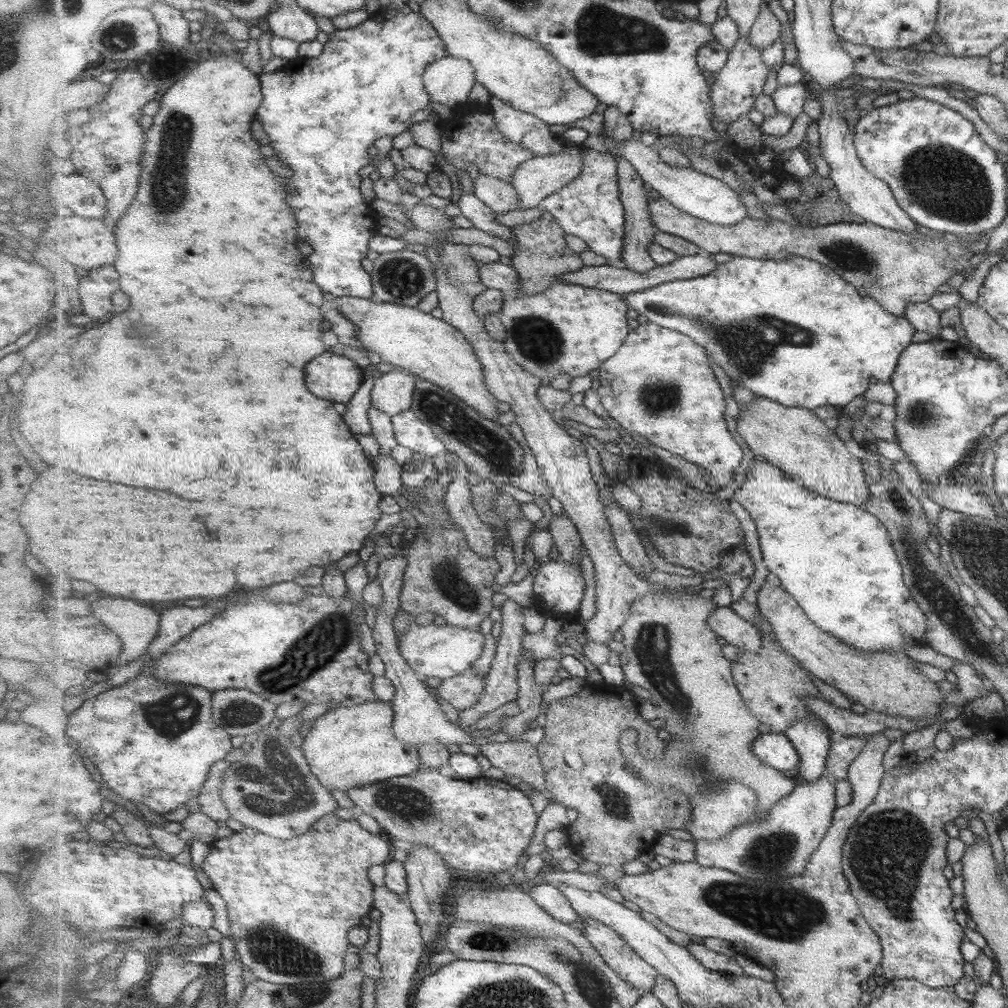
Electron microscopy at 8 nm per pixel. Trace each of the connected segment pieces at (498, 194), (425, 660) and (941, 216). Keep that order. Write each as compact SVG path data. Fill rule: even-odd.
M479 172L473 184L475 194L497 214L507 214L520 208L520 196L512 183Z
M410 616L409 627L400 638L401 654L405 660L425 677L435 676L441 680L454 677L470 669L479 660L485 648L485 633L480 629L463 628L449 624L420 626L415 616Z
M913 97L909 100L899 99L896 103L891 105L881 106L869 109L866 115L858 120L858 124L854 128L855 146L858 150L859 158L862 165L866 167L875 178L882 179L890 190L893 192L894 198L897 203L908 215L913 219L915 224L935 230L935 232L942 232L946 235L970 235L981 232L988 232L990 228L999 226L1006 213L1006 200L1007 196L1007 176L1005 176L1005 168L1003 164L995 158L995 152L989 146L983 144L983 140L979 138L979 134L973 130L973 124L965 118L961 118L957 112L945 108L940 104L935 104L934 101L926 100L923 98Z

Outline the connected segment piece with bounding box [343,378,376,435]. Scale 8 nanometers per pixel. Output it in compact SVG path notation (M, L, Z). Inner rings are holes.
M371 378L369 382L362 384L358 393L347 404L343 415L354 433L371 435L373 432L370 410L372 407L372 389L375 383L375 378Z

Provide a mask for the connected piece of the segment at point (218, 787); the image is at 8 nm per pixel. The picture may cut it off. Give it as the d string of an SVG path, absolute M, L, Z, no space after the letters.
M225 760L214 764L203 790L197 796L198 801L201 803L202 812L216 821L225 821L231 817L230 810L222 797L222 786L229 766L231 766L231 763Z

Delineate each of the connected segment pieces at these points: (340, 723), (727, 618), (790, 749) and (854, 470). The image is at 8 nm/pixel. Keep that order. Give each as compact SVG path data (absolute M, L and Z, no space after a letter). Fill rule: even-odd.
M391 701L339 706L314 720L301 745L312 773L332 793L348 793L356 786L412 775L422 767L417 746L401 742L394 733Z
M730 607L715 608L715 614L708 620L708 625L724 643L750 651L762 649L762 633L759 627L743 619Z
M765 733L754 740L754 752L777 770L795 774L801 756L785 733Z
M758 396L753 402L741 406L737 432L755 456L767 459L767 462L779 467L786 478L805 489L836 502L859 507L865 506L865 500L870 498L859 458L849 452L847 444L833 431L832 425L812 410L786 407Z

